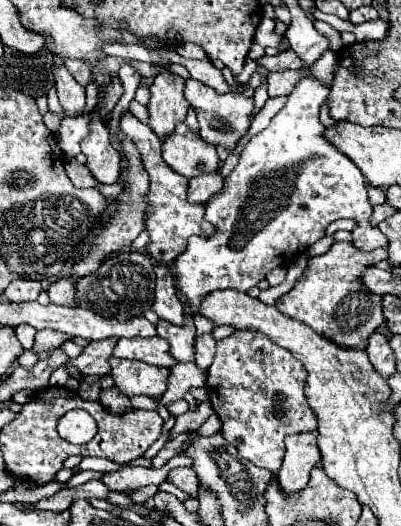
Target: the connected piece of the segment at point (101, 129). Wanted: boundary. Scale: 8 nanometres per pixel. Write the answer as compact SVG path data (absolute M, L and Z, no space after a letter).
M100 113L90 115L90 133L80 141L82 153L88 157L88 169L100 183L116 183L120 175L120 153L110 145L108 127L100 121Z

